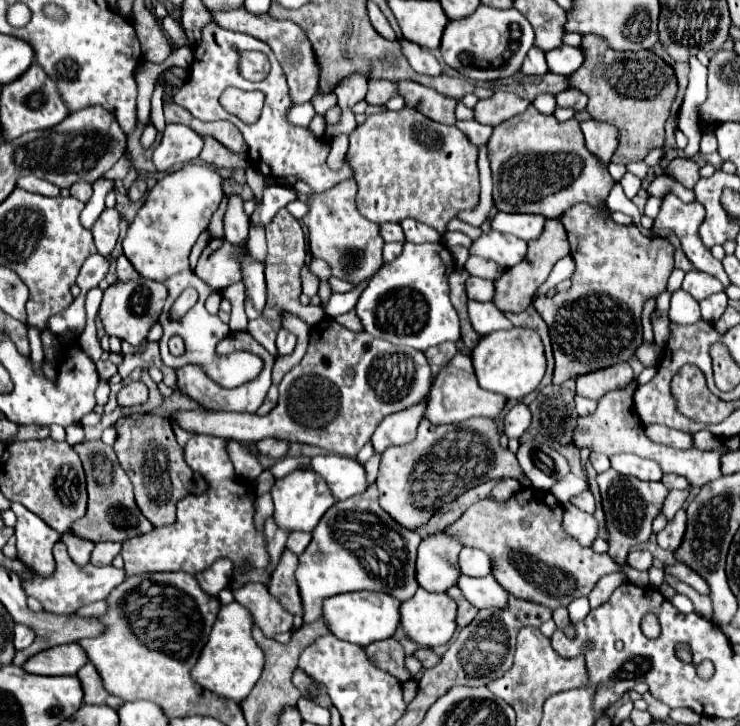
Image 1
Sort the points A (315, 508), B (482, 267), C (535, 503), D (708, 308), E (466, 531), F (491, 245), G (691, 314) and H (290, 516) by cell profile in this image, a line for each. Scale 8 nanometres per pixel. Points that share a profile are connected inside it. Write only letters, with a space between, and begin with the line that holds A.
A H
B
C E
D
F
G

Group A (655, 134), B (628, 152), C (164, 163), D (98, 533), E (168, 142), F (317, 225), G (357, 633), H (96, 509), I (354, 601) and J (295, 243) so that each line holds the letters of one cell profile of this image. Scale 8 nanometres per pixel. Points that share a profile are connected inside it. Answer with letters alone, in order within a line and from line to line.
A B
C E
D H
F
G I
J

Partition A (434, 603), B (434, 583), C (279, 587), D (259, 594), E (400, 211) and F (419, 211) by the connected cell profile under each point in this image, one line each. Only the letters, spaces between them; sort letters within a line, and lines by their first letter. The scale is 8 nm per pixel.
A
B
C
D
E F

